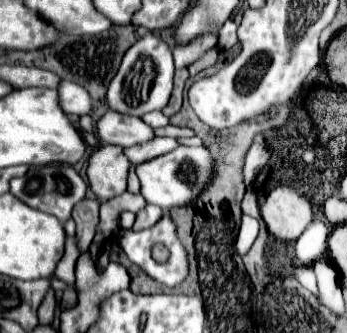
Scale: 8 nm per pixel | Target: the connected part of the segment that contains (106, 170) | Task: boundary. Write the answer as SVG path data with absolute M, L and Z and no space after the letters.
M101 146L89 160L87 176L97 200L111 200L127 190L131 162L119 146Z

